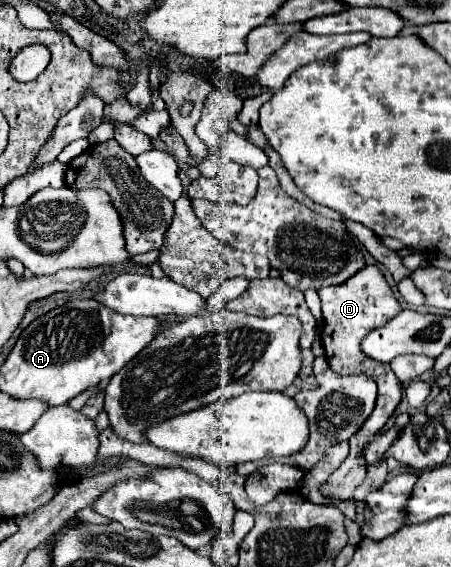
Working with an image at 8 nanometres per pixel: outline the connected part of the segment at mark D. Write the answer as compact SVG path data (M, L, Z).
M376 264L366 266L364 270L360 270L360 274L354 274L352 278L348 278L348 282L342 282L340 286L326 286L324 290L318 292L318 296L322 300L322 316L324 316L324 324L322 324L322 330L320 330L320 342L322 342L324 354L328 358L328 364L332 366L332 370L336 374L342 374L342 376L362 372L362 374L372 376L378 384L376 410L364 422L362 430L350 440L350 456L344 460L344 464L338 468L338 472L334 472L332 478L328 480L330 484L334 484L332 498L348 500L348 498L354 496L354 488L366 480L368 464L366 464L364 456L360 456L360 454L364 454L366 444L374 436L380 434L380 430L384 428L384 424L388 422L388 418L394 414L394 410L398 408L398 404L402 400L402 382L394 376L394 372L388 364L382 364L382 362L376 362L376 360L368 358L360 350L360 340L364 340L368 332L384 326L396 314L400 314L402 306L396 300L392 288L388 286L384 274L380 272L380 268Z

